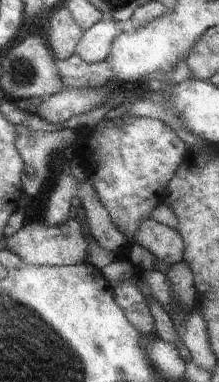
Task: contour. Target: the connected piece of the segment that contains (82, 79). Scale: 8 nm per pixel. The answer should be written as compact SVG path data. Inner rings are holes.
M75 54L67 60L56 59L55 66L57 74L66 88L94 88L114 83L115 77L107 61L87 64Z

